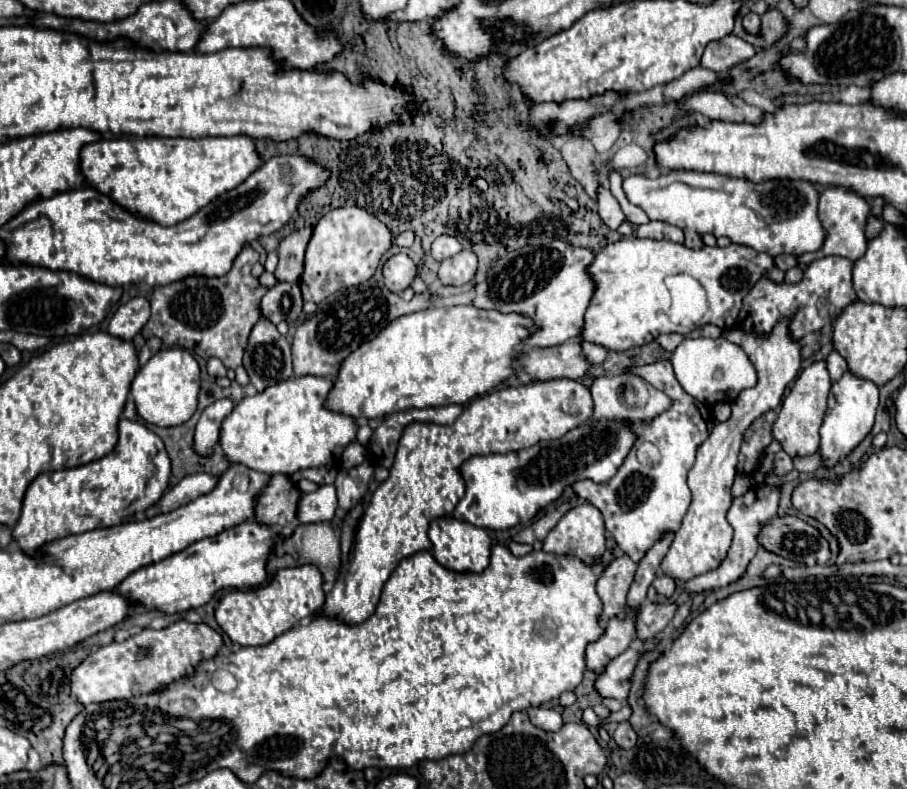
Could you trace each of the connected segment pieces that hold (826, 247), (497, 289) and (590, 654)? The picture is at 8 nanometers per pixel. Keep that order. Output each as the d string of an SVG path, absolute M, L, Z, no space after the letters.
M827 187L819 197L819 221L821 221L823 229L827 231L827 237L825 237L819 251L805 253L797 259L799 269L805 269L811 261L827 257L827 255L839 255L839 257L847 257L851 261L863 257L863 253L867 251L865 225L867 225L869 211L871 211L871 205L867 199L855 195L853 191L847 191L843 187Z
M553 241L543 247L521 247L501 257L487 273L483 283L475 285L473 305L477 309L495 309L499 313L519 313L535 321L537 331L523 339L525 345L553 347L575 339L583 327L583 315L593 295L593 281L587 265L593 261L593 251L573 247L565 241Z
M627 605L627 613L623 619L611 617L607 621L605 633L601 639L587 645L587 667L595 673L603 671L603 667L617 655L621 655L633 641L635 641L635 615L637 609Z

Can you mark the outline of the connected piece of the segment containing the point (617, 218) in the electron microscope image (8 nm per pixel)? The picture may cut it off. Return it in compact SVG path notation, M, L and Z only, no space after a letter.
M607 185L597 187L597 209L599 209L599 217L609 229L617 229L625 221L625 215Z

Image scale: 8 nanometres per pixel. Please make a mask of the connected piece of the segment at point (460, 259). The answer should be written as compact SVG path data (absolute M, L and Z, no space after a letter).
M463 249L455 257L441 261L439 279L443 285L465 285L473 279L477 271L477 257L469 249Z

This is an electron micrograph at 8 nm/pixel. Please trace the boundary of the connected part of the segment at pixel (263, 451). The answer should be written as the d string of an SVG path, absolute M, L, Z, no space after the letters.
M291 377L253 397L243 397L221 423L219 447L225 459L267 475L293 475L301 469L337 461L343 449L355 439L357 427L355 419L323 407L331 385L333 381L325 377Z

